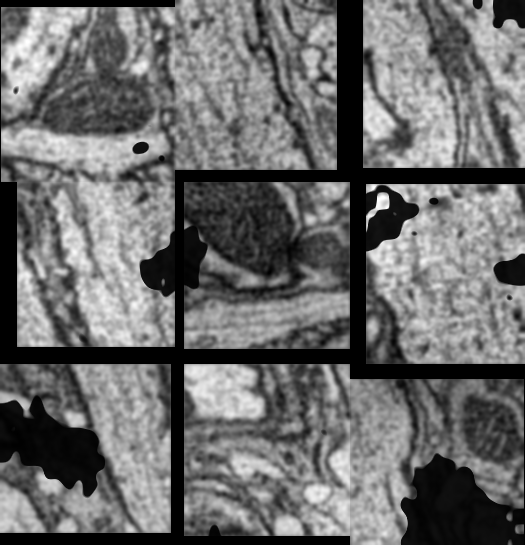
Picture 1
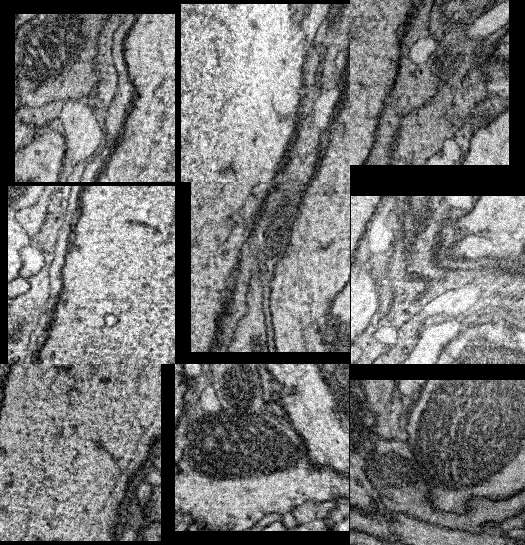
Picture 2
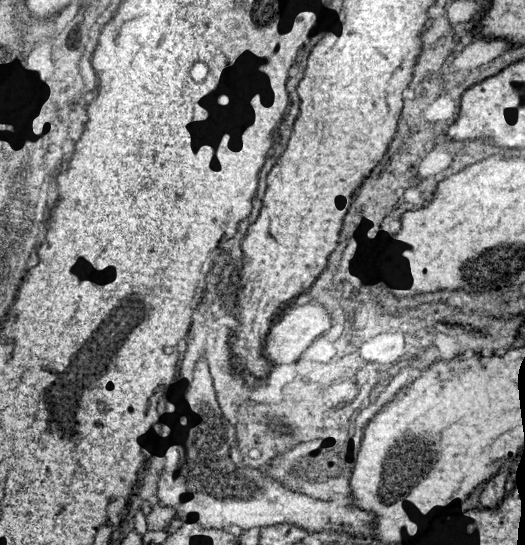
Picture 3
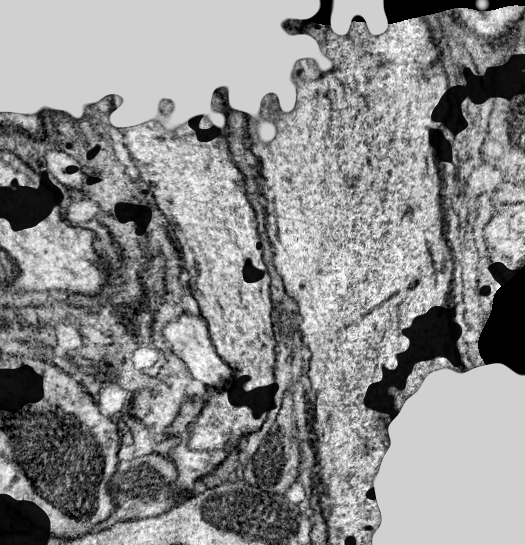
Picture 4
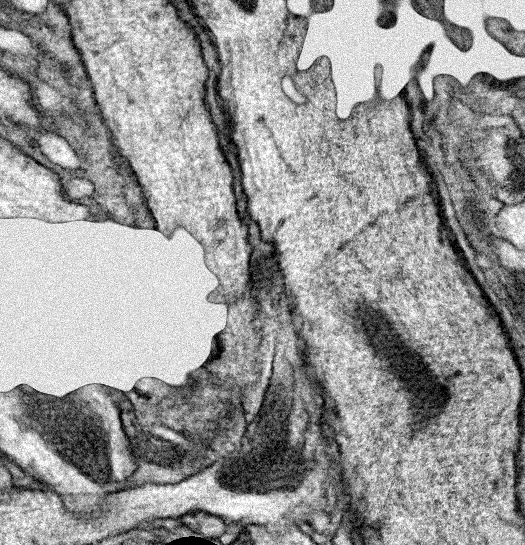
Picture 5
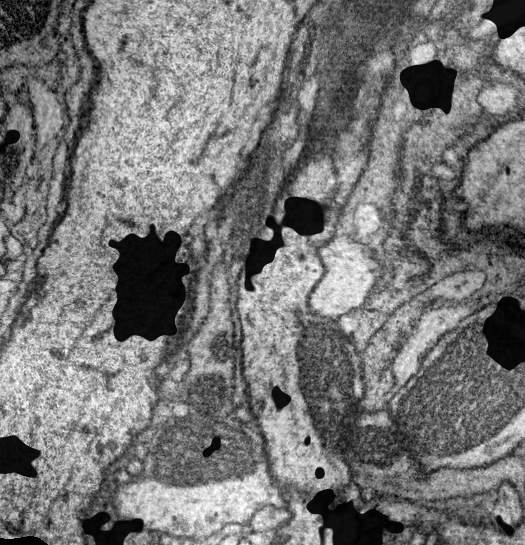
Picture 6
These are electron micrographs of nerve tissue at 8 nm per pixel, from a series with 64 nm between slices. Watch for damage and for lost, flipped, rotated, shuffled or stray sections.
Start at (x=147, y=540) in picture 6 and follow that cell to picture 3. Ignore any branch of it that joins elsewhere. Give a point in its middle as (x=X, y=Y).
(x=160, y=518)

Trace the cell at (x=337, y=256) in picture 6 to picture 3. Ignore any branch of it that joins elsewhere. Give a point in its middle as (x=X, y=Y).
(x=286, y=339)

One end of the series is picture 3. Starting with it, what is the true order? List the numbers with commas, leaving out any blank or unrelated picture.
3, 5, 4, 1, 2, 6

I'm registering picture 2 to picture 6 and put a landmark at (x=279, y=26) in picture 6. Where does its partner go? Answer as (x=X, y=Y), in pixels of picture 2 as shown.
(x=288, y=44)

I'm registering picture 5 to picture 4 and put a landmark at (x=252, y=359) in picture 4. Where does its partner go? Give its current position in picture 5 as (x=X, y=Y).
(x=235, y=318)

